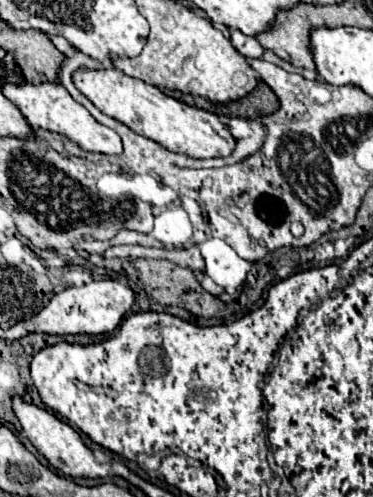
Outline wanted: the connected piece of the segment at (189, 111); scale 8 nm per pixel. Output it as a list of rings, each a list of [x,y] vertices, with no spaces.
[[[78,68],[72,74],[76,88],[106,116],[116,118],[126,124],[140,136],[156,140],[172,152],[184,152],[192,158],[212,158],[212,156],[228,156],[234,148],[234,138],[226,130],[226,126],[218,120],[216,114],[188,106],[168,94],[164,94],[158,86],[146,84],[138,78],[126,76],[114,68]]]

